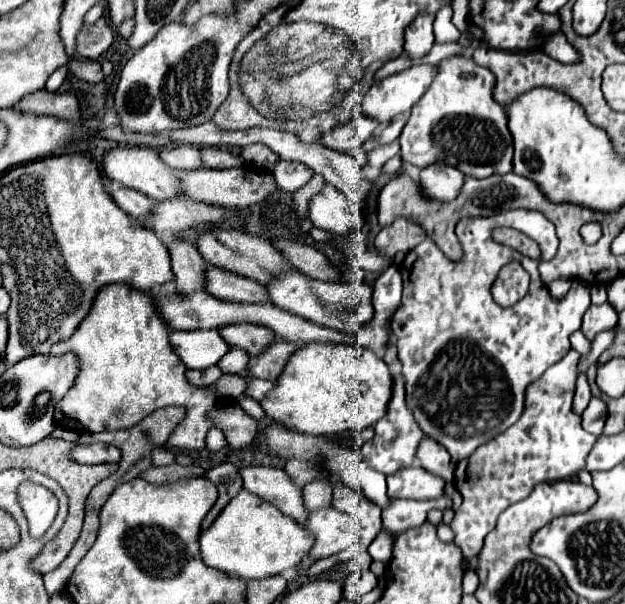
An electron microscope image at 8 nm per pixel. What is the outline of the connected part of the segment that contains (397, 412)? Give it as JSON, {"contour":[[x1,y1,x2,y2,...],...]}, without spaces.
{"contour":[[400,373,394,375,394,389,392,389,390,405,386,409,386,417,378,419,374,429,376,429,374,439,362,445,362,459,366,461,366,465,370,465,372,469,384,475,394,475,400,469,406,469,414,463,416,451,424,439,424,433,420,433,420,427,416,425,416,421,412,421,412,413,408,413,408,407,404,405,404,381]]}

